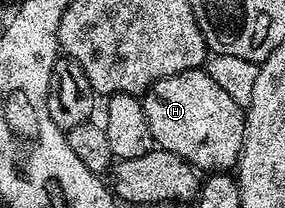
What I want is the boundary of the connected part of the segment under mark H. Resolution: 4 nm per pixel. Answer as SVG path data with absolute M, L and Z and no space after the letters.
M203 68L158 79L142 100L152 140L159 148L177 153L200 171L228 171L239 162L244 152L245 110Z

